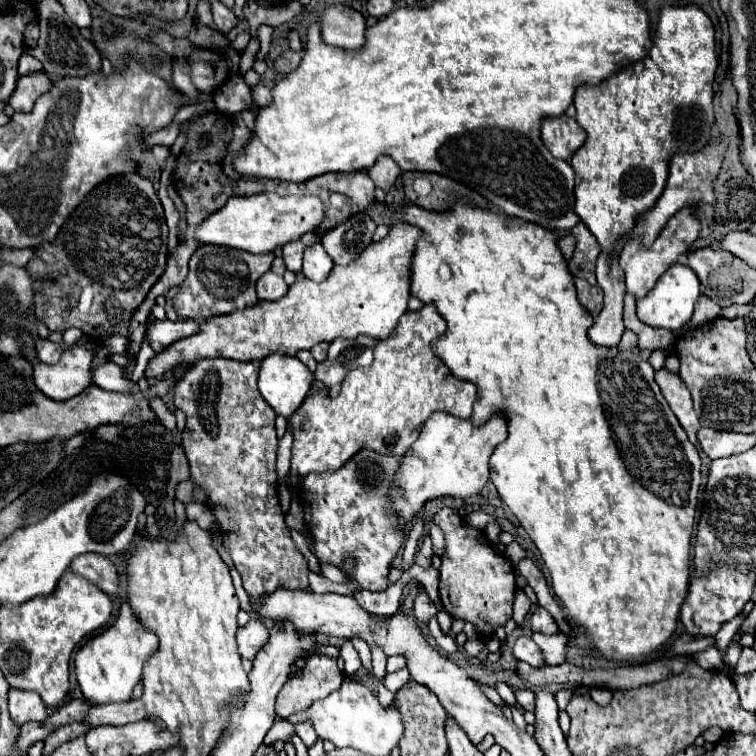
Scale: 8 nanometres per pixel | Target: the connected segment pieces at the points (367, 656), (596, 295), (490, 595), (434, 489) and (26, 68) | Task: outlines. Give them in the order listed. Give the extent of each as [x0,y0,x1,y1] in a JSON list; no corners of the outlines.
[[351,637,371,667],[575,279,603,317],[433,507,517,637],[393,413,507,525],[19,53,41,75]]

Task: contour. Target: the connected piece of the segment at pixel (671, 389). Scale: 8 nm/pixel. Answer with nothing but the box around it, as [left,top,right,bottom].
[655,369,699,443]

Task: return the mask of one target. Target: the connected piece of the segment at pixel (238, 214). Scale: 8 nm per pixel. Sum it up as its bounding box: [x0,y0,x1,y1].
[195,193,323,253]

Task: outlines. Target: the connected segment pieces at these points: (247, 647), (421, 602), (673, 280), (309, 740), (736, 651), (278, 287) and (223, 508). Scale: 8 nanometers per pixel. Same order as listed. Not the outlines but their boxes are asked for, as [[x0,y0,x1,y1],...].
[[237,617,269,659],[413,583,437,623],[637,263,701,331],[295,721,317,747],[723,643,743,667],[257,271,287,301],[175,359,309,597]]

